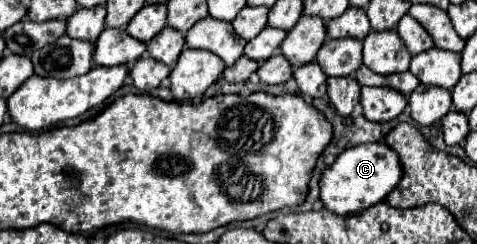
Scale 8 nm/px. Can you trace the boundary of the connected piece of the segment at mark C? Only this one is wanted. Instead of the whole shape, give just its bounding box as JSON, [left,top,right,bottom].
[320,142,402,214]

